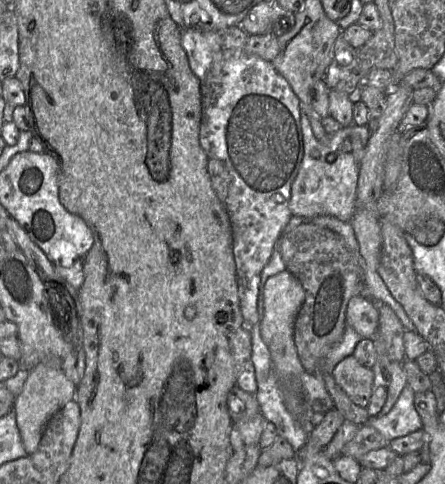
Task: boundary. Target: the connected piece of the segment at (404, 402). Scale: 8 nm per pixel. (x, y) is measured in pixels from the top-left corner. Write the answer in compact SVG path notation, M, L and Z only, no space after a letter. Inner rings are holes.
M407 384L390 412L382 417L370 417L366 424L379 431L388 443L422 429L422 420L415 408L415 394Z

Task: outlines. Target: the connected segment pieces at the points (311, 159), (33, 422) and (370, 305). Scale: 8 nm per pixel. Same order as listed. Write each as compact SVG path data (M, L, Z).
M301 113L301 128L304 142L304 156L298 174L291 185L289 209L292 216L315 217L333 216L344 222L350 222L357 210L357 184L359 163L351 152L341 151L341 143L350 136L359 136L366 146L371 131L368 126L342 127L333 134L327 134L321 141L313 133L311 122L305 113Z
M48 357L37 364L29 371L21 393L15 398L12 410L16 414L16 424L27 454L38 449L48 420L76 397L78 385L67 378L61 366L62 360L57 357Z
M363 295L353 296L347 306L346 323L362 338L373 339L379 326L377 303Z

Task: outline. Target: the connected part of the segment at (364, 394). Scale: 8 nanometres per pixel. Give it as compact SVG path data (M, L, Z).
M354 355L341 360L332 370L332 377L355 404L369 404L374 383L373 369L362 365Z

